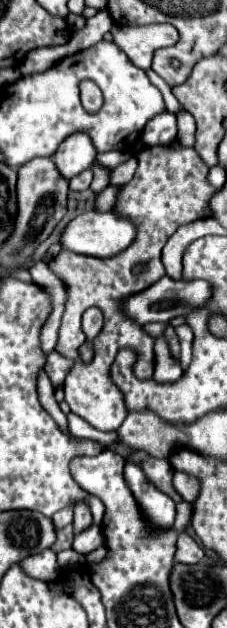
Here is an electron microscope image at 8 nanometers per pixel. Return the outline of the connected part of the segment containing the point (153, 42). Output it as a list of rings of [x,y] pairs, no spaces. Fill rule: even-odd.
[[[148,25],[148,27],[112,27],[114,43],[128,55],[128,59],[140,67],[150,69],[152,53],[158,47],[168,47],[178,41],[178,31],[168,25]]]

